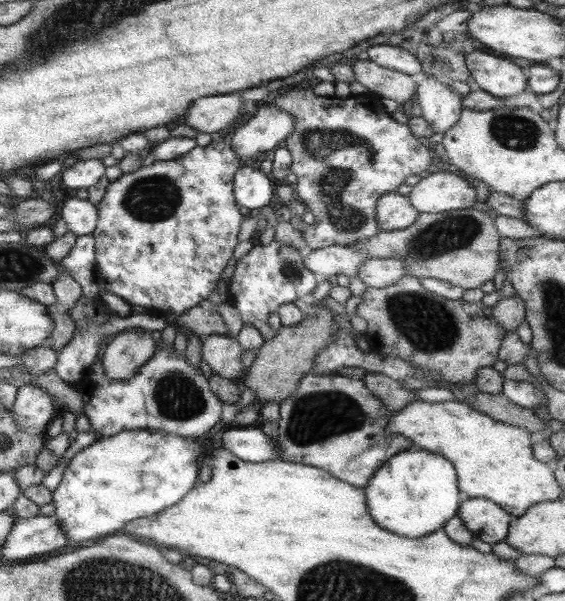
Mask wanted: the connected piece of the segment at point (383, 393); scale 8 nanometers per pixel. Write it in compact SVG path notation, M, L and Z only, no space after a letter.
M365 372L362 382L366 383L366 388L370 393L376 395L384 407L390 412L402 410L408 402L416 400L414 391L408 389L399 380L392 380L380 372Z

